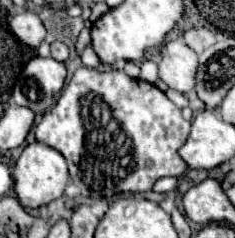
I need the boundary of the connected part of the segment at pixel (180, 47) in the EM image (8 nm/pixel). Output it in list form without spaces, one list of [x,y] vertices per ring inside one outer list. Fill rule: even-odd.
[[[183,37],[165,43],[161,51],[159,77],[171,89],[189,93],[195,87],[195,71],[197,71],[197,53],[183,41]]]

